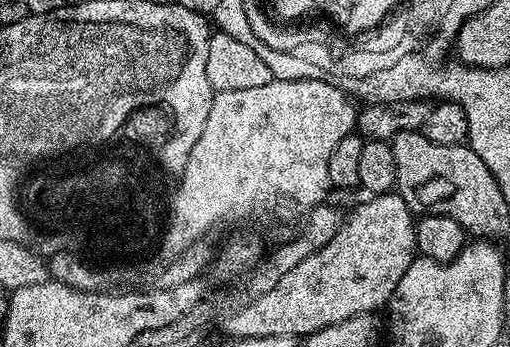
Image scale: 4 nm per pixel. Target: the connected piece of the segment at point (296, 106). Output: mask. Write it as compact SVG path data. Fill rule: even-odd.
M273 79L265 83L265 87L216 93L213 107L209 107L209 119L205 119L205 131L201 131L201 139L197 139L193 147L195 157L199 157L199 169L195 169L199 177L191 181L191 173L185 173L187 185L179 185L183 193L177 191L179 213L188 217L191 223L199 222L199 217L207 213L207 225L218 230L223 227L223 217L235 217L235 213L239 213L239 209L247 209L259 193L263 193L263 197L267 197L267 193L287 193L287 197L295 197L295 201L303 201L303 205L312 208L324 204L331 189L329 155L333 155L333 147L337 147L341 139L356 129L357 105L351 94L323 80Z

